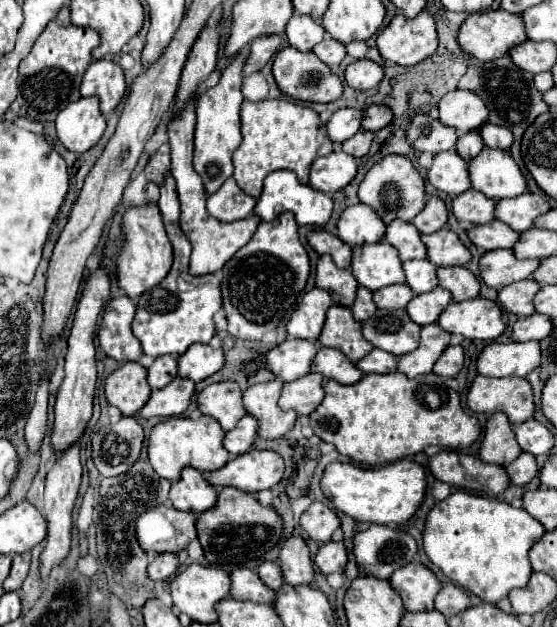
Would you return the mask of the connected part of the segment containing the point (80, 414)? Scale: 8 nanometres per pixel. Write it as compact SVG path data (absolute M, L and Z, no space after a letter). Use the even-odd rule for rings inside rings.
M97 267L97 271L91 273L91 277L87 279L83 297L77 305L75 323L73 323L71 335L69 335L69 349L65 355L65 379L63 379L61 389L57 391L55 421L53 421L53 429L51 429L51 447L53 447L55 455L61 455L65 449L69 449L73 443L77 443L91 419L93 395L95 395L95 383L97 383L93 337L95 337L97 317L99 317L103 305L107 303L107 299L109 299L109 277L107 277L105 269Z

